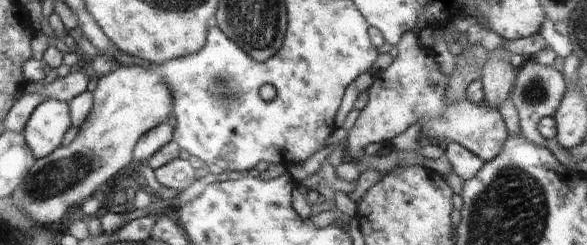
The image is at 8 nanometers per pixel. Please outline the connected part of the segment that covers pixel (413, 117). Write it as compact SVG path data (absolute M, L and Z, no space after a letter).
M413 31L404 33L394 50L394 60L387 69L375 76L368 88L368 103L347 135L345 160L360 164L368 145L388 144L416 123L422 125L422 135L434 137L434 142L458 143L484 162L496 159L504 149L509 134L499 110L470 103L468 98L458 103L450 101L449 82L448 67L440 63L440 55L436 55L432 47L424 46Z

